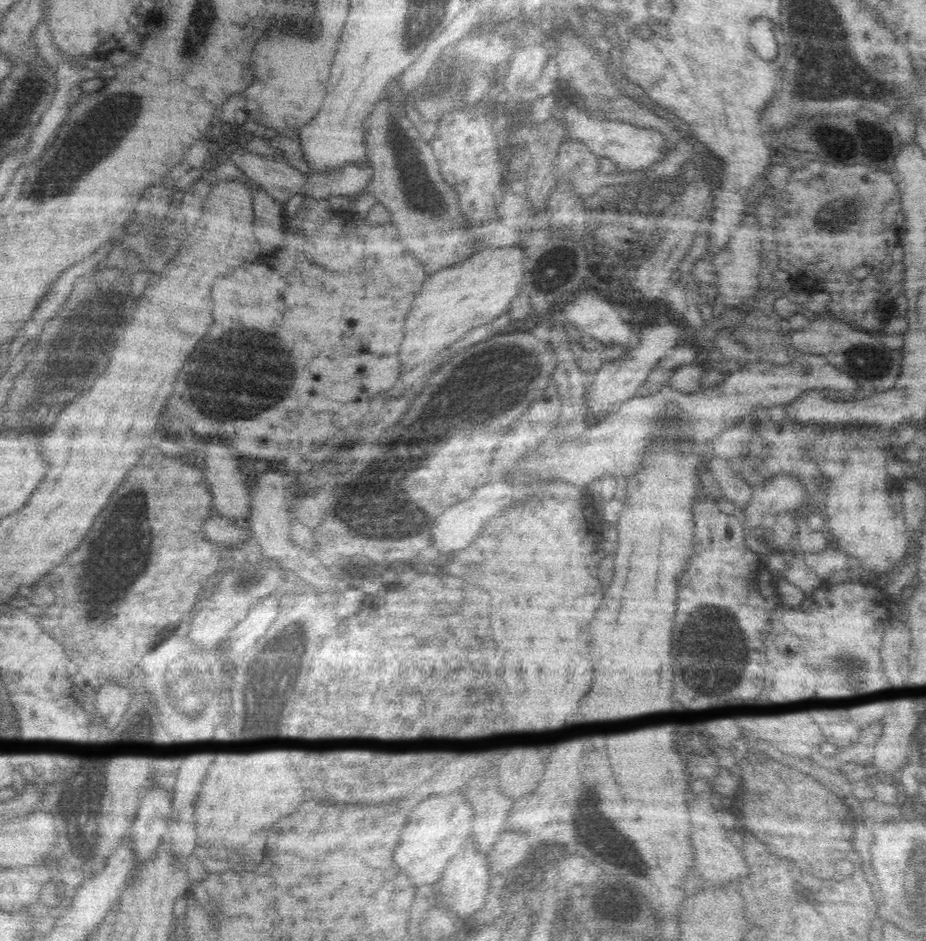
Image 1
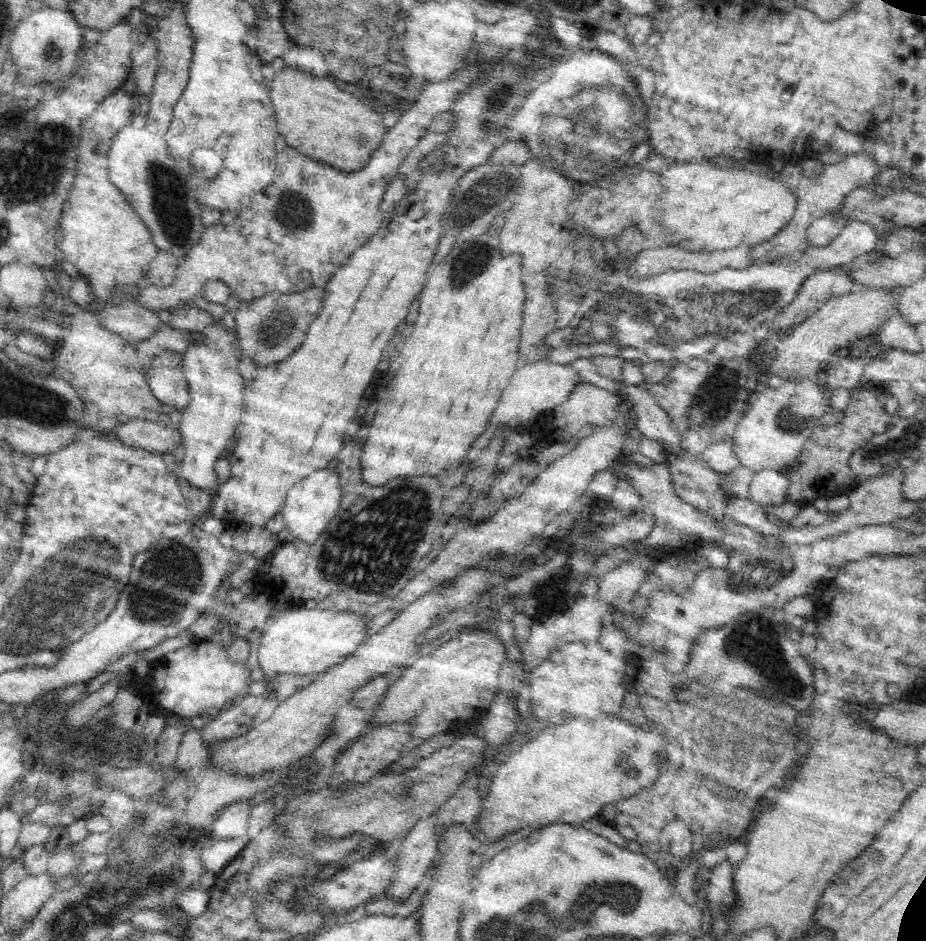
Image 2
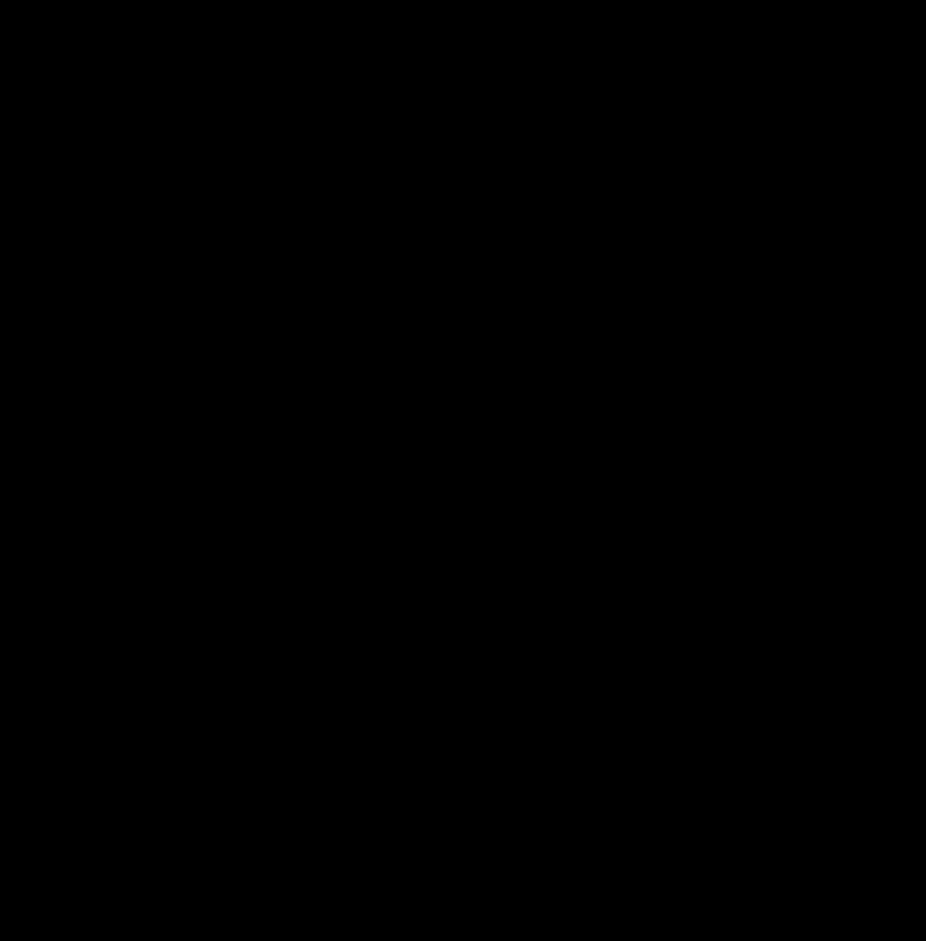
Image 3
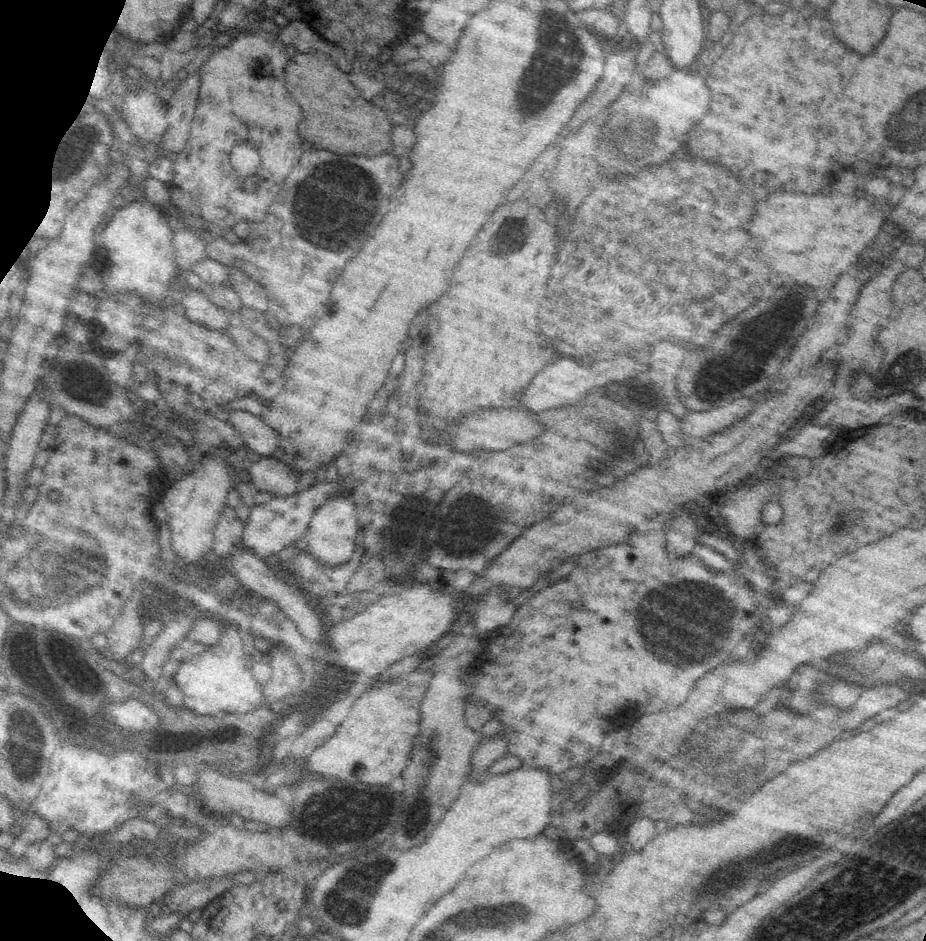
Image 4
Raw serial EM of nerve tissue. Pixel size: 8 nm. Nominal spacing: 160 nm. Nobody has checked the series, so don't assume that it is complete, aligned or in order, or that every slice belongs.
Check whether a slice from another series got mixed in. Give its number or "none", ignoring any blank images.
none

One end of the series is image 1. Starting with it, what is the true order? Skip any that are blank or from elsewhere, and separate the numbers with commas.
1, 4, 2

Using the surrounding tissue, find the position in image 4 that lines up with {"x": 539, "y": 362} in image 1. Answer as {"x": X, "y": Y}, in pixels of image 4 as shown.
{"x": 411, "y": 521}

